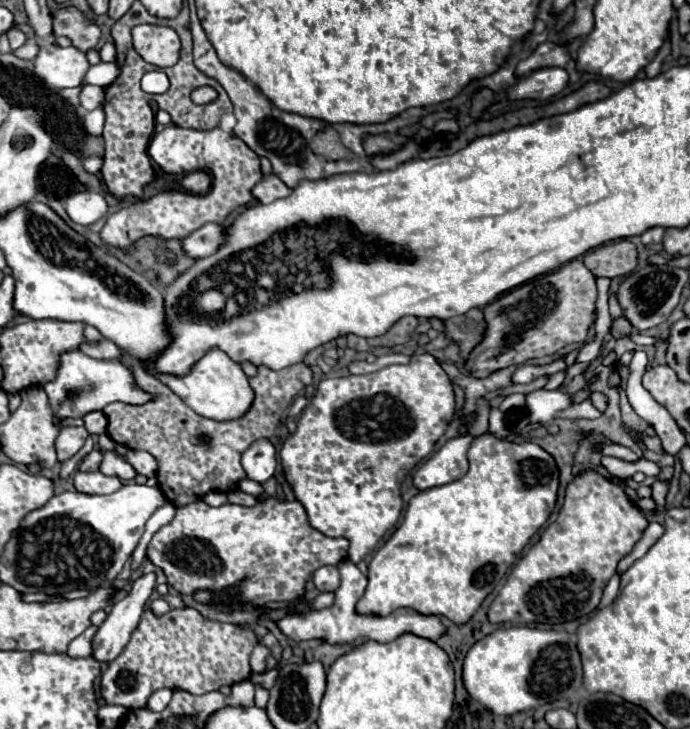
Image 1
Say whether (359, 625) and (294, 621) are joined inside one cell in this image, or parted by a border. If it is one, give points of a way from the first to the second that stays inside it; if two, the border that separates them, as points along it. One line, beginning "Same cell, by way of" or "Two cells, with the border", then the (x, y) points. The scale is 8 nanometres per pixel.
Same cell, by way of (337, 638), (310, 618)

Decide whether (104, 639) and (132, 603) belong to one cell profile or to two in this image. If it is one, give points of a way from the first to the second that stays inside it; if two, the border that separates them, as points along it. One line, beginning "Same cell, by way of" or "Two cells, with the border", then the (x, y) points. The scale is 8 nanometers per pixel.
Same cell, by way of (124, 619)

